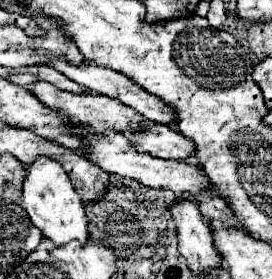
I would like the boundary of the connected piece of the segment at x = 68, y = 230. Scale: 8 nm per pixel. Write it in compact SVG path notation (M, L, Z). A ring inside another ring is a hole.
M41 156L31 166L27 166L21 206L29 214L31 222L41 230L41 234L49 238L55 246L63 246L71 240L79 240L81 244L87 242L89 230L87 230L85 206L79 194L75 192L75 188L71 186L71 180L67 178L67 172L61 168L59 162L53 162Z

